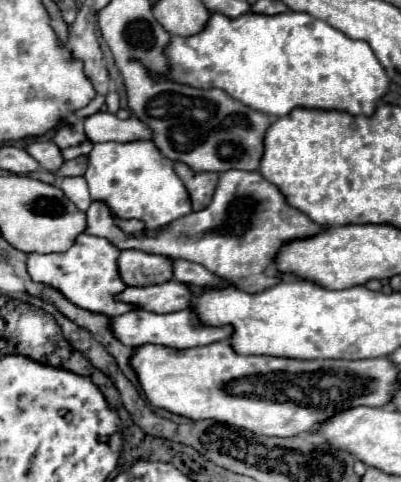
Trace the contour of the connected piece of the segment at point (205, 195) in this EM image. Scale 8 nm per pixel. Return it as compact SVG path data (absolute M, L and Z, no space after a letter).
M175 161L173 167L175 167L175 173L179 175L179 179L187 185L193 209L195 211L205 209L211 203L213 191L219 181L219 173L197 173L189 165L183 165L181 161Z

